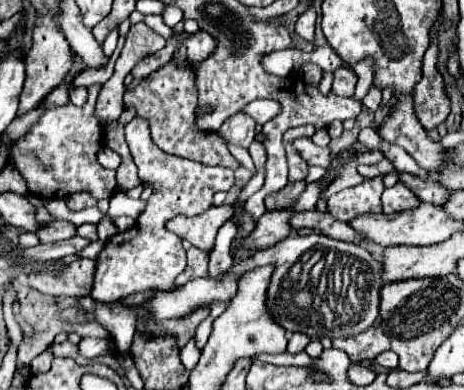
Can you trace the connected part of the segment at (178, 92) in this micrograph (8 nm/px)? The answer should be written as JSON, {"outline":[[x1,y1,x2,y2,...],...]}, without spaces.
{"outline":[[166,63,152,75,148,75,138,87,124,93,124,105,136,107,136,115,146,117,152,129,154,143,176,157,194,159,204,165,222,165,232,171,240,167,240,163,230,155,226,141,216,133,198,133,194,129,194,113,196,111,196,97,198,91,194,87,196,75,192,67,178,67,174,63]]}

